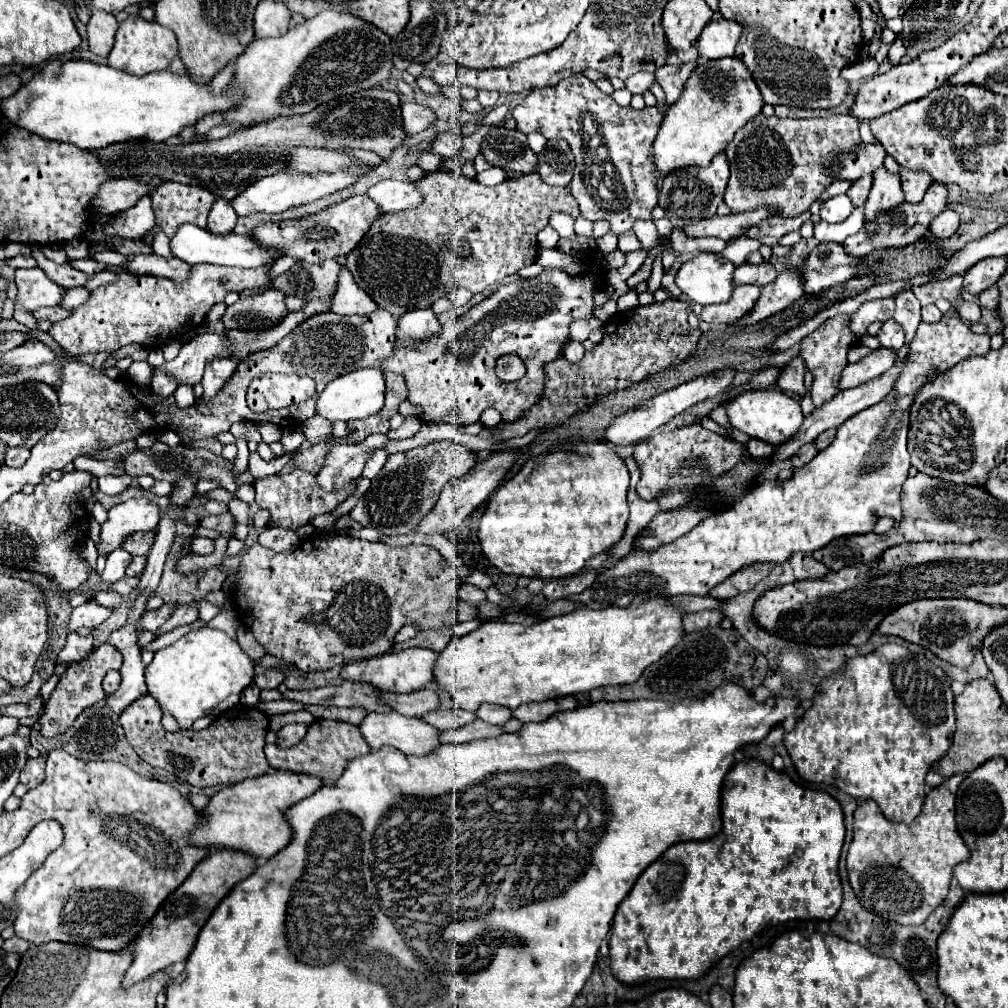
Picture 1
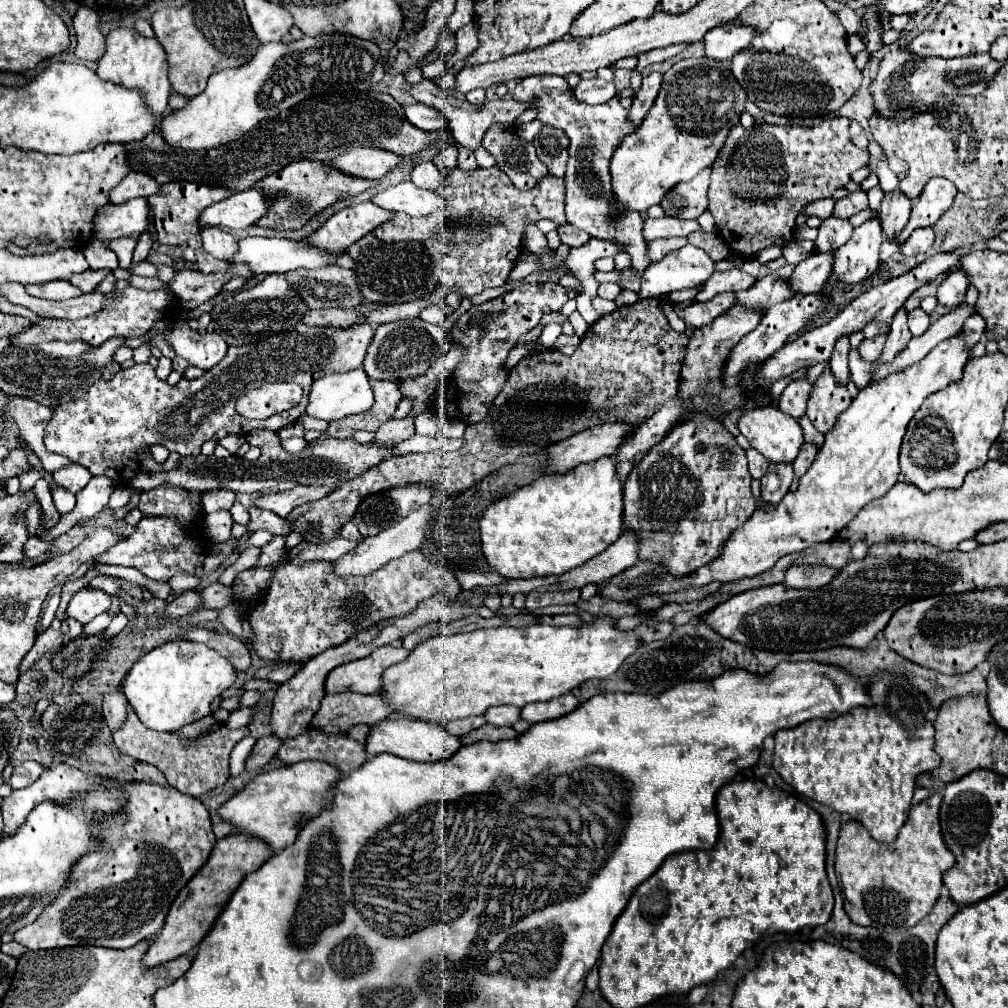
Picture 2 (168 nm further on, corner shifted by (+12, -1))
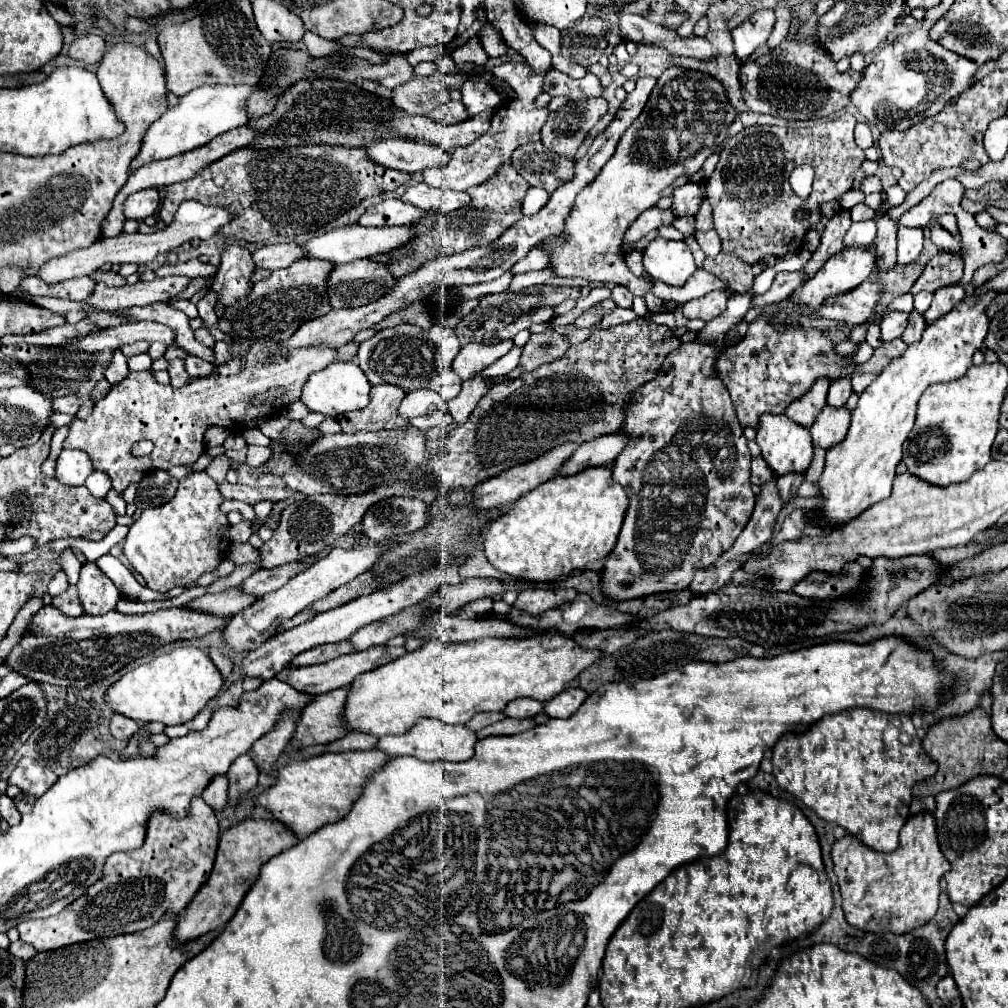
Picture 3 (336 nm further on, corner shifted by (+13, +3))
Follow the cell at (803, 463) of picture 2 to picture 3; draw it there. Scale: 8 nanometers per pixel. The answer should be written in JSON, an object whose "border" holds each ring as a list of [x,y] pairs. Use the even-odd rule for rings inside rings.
{"border":[[[787,474],[787,476],[779,476],[777,478],[777,492],[779,492],[779,498],[783,502],[789,502],[797,496],[797,488],[801,486],[801,482],[805,480],[803,474]]]}

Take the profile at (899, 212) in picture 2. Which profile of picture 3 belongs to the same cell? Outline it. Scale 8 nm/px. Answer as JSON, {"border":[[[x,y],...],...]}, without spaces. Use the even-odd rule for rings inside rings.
{"border":[[[889,216],[877,218],[877,238],[873,242],[875,248],[875,268],[877,270],[891,270],[897,260],[897,222]]]}

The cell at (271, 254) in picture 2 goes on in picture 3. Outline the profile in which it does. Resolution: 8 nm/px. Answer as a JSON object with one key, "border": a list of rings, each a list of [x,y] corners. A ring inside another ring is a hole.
{"border":[[[343,226],[343,228],[327,232],[327,234],[315,236],[309,242],[305,242],[303,246],[311,258],[345,264],[345,262],[353,262],[357,258],[371,258],[371,256],[379,256],[383,252],[391,252],[391,248],[401,248],[403,244],[407,244],[407,240],[411,240],[411,236],[415,236],[415,232],[411,232],[411,226],[391,226],[391,228]]]}

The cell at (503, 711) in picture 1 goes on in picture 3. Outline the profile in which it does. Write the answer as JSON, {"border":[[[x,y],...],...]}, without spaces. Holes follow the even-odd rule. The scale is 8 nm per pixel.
{"border":[[[519,698],[519,700],[513,700],[511,704],[507,704],[507,708],[503,712],[507,716],[511,716],[511,718],[533,718],[541,710],[543,710],[543,702],[541,700]]]}

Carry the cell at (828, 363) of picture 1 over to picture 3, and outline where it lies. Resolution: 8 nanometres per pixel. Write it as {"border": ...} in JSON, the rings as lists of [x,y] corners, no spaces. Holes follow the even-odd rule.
{"border":[[[825,406],[823,412],[819,414],[817,422],[811,426],[813,442],[817,446],[821,446],[823,450],[833,448],[835,444],[839,444],[847,436],[849,422],[851,422],[851,416],[849,416],[847,408]]]}

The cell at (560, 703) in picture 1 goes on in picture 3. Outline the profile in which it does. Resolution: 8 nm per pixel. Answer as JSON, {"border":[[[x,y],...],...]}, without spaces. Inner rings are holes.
{"border":[[[567,688],[555,696],[555,700],[545,702],[545,712],[551,718],[569,718],[579,710],[579,706],[585,702],[587,692],[583,688]]]}

